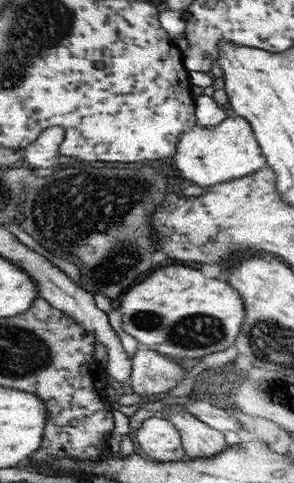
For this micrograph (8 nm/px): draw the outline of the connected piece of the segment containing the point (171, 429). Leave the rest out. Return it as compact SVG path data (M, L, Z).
M162 416L146 419L137 430L136 438L144 454L155 461L174 462L187 457L179 429Z

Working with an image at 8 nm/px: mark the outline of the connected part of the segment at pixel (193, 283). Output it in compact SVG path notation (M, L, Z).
M168 266L128 288L116 302L116 309L122 315L122 328L142 347L176 359L202 359L226 350L236 340L246 310L242 300L224 280L206 278L202 272L186 266Z

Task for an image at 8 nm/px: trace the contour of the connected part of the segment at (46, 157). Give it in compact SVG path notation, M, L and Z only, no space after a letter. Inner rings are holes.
M60 126L42 130L36 141L23 149L24 160L29 162L33 169L55 169L60 164L58 161L59 149L64 140L64 135L64 129Z

